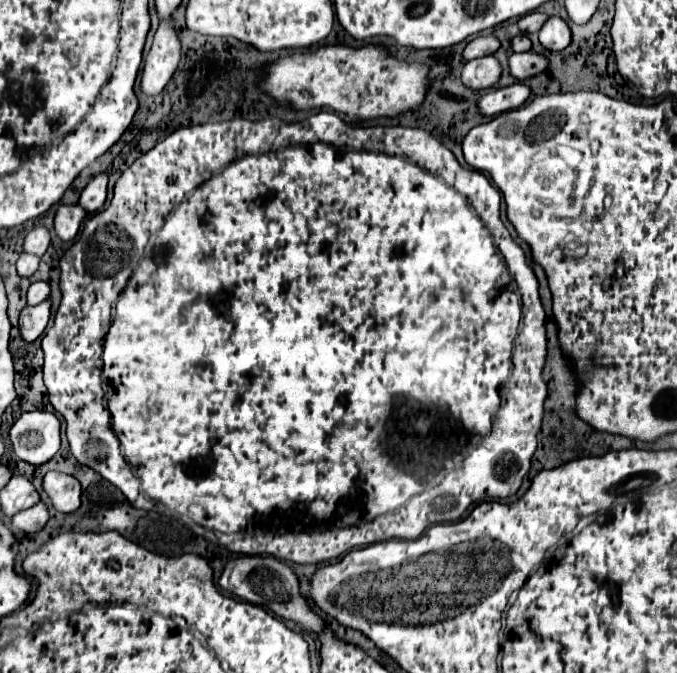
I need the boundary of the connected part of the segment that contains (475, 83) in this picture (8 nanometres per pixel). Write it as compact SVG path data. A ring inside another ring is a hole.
M494 56L470 60L462 70L462 84L472 90L492 88L498 84L498 78L500 78L500 64Z

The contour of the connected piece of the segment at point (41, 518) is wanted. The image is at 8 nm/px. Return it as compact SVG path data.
M42 502L12 516L12 526L20 532L38 532L44 528L46 522L48 522L48 510Z

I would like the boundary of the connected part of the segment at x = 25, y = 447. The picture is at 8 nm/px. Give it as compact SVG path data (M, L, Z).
M46 410L24 412L10 428L10 440L20 460L40 466L60 448L60 420Z

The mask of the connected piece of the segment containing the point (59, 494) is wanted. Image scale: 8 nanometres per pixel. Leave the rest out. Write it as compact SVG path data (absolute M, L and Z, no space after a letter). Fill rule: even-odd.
M48 472L42 482L56 512L74 512L80 506L80 482L74 476L62 472Z

